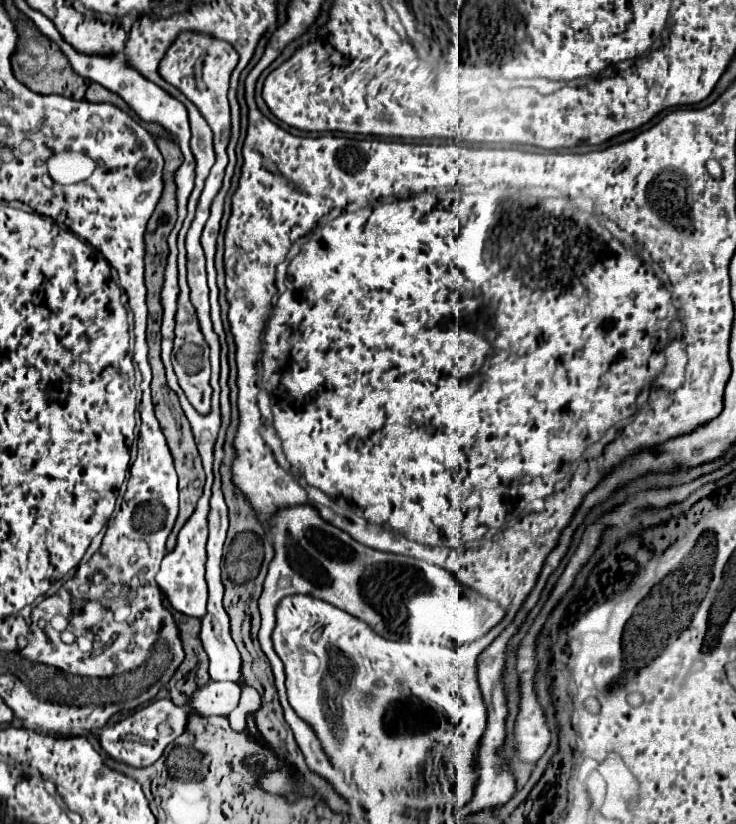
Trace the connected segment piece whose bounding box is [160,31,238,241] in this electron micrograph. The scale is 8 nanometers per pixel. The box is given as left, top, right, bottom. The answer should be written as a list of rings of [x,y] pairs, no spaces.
[[[182,31],[176,41],[170,45],[170,49],[166,51],[160,67],[162,67],[162,77],[174,85],[176,89],[180,89],[202,113],[202,117],[206,119],[206,123],[210,125],[210,129],[214,131],[214,153],[216,153],[216,163],[208,175],[206,187],[200,195],[198,207],[196,207],[196,217],[188,229],[186,237],[192,237],[192,241],[200,241],[200,233],[204,229],[204,221],[208,221],[208,205],[212,205],[212,197],[216,195],[216,189],[220,189],[222,185],[222,177],[224,177],[224,167],[228,163],[228,155],[226,155],[226,147],[230,141],[230,107],[228,107],[228,81],[230,81],[230,73],[234,71],[238,63],[238,51],[222,39],[216,39],[208,33],[196,33],[196,31]]]

